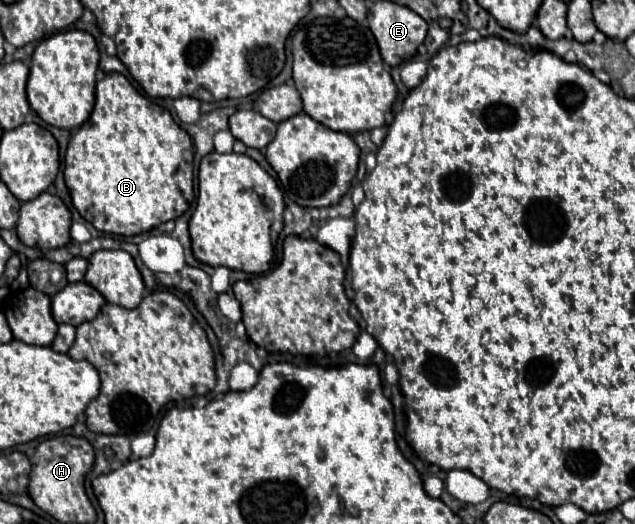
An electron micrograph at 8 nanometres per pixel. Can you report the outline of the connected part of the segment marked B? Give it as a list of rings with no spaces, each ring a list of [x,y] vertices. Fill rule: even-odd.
[[[108,73],[96,85],[96,105],[90,119],[70,137],[64,157],[64,181],[76,211],[98,231],[140,235],[170,219],[178,219],[194,199],[194,149],[190,135],[160,105],[138,93],[120,73]]]

